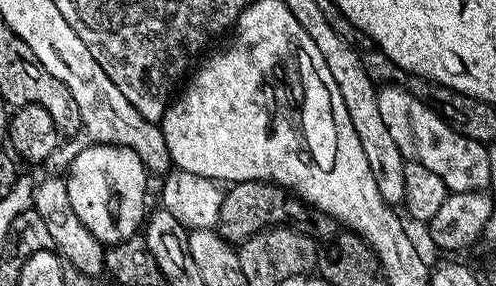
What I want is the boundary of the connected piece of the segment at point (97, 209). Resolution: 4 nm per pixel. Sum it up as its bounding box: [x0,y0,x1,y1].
[65,144,148,244]

